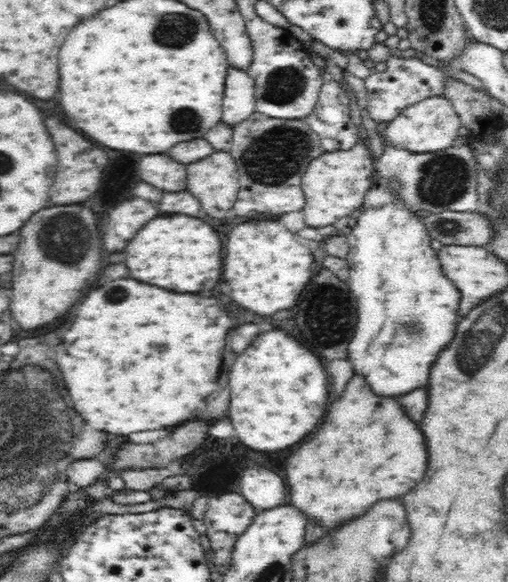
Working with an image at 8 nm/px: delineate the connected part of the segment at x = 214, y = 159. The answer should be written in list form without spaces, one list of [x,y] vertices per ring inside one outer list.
[[[213,151],[209,156],[204,159],[196,160],[195,163],[187,166],[187,190],[199,198],[201,206],[205,208],[205,212],[209,216],[217,216],[223,218],[223,212],[231,210],[233,204],[237,200],[237,195],[240,189],[238,179],[238,168],[231,156],[230,151]]]

